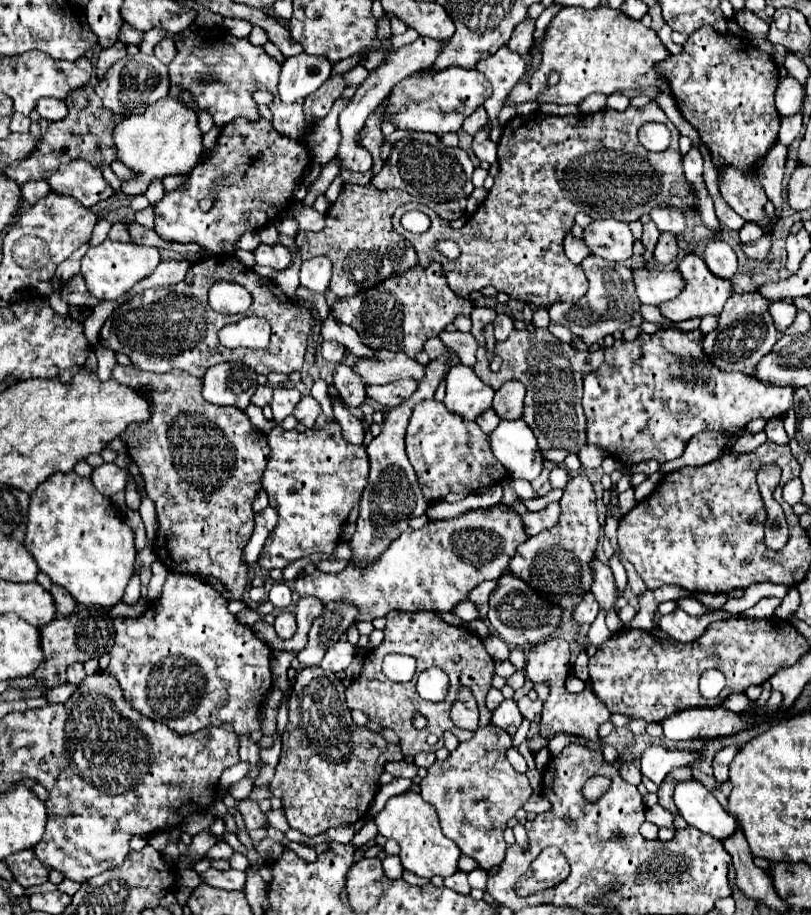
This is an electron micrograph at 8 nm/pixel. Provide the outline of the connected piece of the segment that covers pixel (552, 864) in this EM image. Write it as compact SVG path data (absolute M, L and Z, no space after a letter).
M549 846L531 863L529 871L520 879L516 893L519 897L540 893L564 881L568 873L570 865L564 853L555 846Z

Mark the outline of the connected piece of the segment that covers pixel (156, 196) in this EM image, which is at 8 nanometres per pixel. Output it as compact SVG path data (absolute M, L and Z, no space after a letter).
M156 180L156 181L153 181L149 185L149 187L144 195L148 199L150 205L154 205L154 203L156 203L162 199L164 194L165 194L165 191L163 188L162 181Z

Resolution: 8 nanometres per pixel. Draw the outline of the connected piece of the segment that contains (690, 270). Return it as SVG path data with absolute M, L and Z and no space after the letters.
M694 253L686 255L684 259L680 259L678 265L676 265L676 271L678 271L678 273L682 275L682 279L684 279L684 289L682 289L682 293L680 293L678 297L674 297L674 299L664 301L662 305L658 305L658 309L660 309L660 313L662 313L664 319L668 319L670 323L680 323L680 321L694 319L694 317L720 315L720 313L722 313L722 307L724 307L726 299L732 295L732 285L730 285L730 281L714 277L714 275L708 271L704 259L698 257L698 255L694 255Z

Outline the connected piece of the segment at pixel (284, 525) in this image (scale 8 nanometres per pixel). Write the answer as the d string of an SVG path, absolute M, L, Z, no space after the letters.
M336 421L328 423L322 431L306 429L304 433L286 431L276 425L268 433L268 443L272 455L262 477L262 487L268 493L270 507L278 511L278 525L270 531L270 537L266 539L264 549L260 553L258 565L270 571L270 569L284 569L286 565L314 553L332 555L332 551L340 541L342 525L346 523L352 505L358 501L358 497L362 497L362 489L366 489L366 481L368 481L366 449L346 443Z

